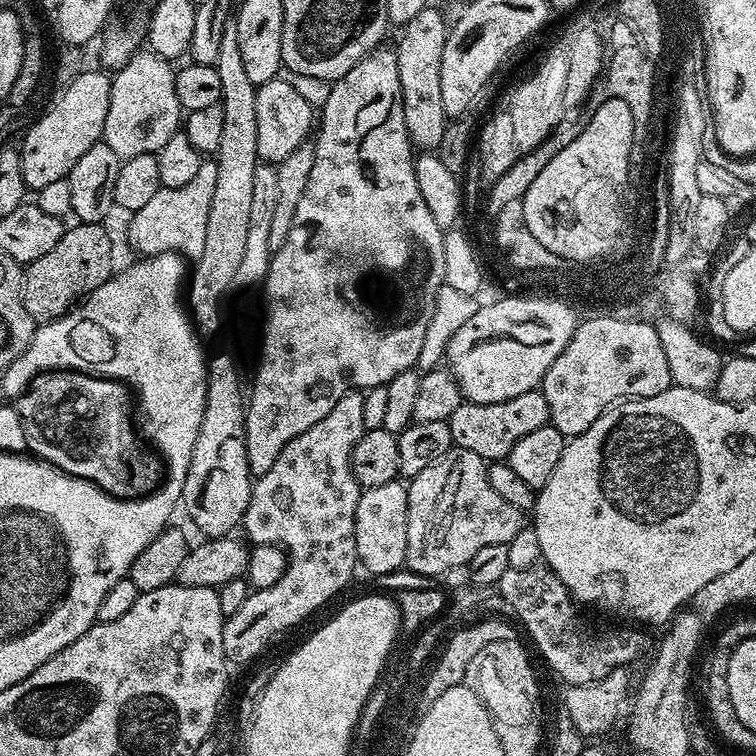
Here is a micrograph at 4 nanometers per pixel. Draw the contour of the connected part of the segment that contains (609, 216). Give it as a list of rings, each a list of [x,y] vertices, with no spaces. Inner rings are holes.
[[[611,97],[608,102],[598,107],[590,116],[590,124],[582,134],[563,147],[561,151],[538,174],[524,194],[527,224],[534,238],[540,236],[542,244],[548,244],[549,250],[565,261],[568,256],[587,258],[592,252],[608,248],[614,234],[618,234],[618,197],[620,180],[624,180],[628,153],[631,152],[634,138],[634,119],[630,107],[622,98]]]

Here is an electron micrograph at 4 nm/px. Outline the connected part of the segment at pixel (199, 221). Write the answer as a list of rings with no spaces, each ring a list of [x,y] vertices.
[[[215,159],[201,161],[197,175],[186,186],[176,188],[160,187],[157,194],[149,199],[142,209],[129,217],[128,242],[140,256],[157,256],[162,253],[177,252],[198,260],[205,252],[206,227],[214,189],[218,182],[218,168]]]

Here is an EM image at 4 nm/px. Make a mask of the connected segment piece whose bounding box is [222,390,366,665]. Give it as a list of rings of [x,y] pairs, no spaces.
[[[359,391],[347,392],[334,410],[322,418],[322,422],[314,422],[310,430],[291,440],[280,451],[270,470],[266,470],[266,474],[259,476],[252,485],[250,506],[242,521],[243,535],[253,545],[276,544],[283,548],[288,553],[288,569],[284,577],[274,582],[274,586],[255,589],[246,598],[242,610],[225,619],[222,630],[224,659],[233,665],[254,659],[279,632],[302,623],[311,612],[318,611],[331,596],[338,595],[351,582],[352,571],[357,571],[354,510],[358,510],[362,489],[352,472],[352,451],[366,431],[362,422],[363,405],[364,398]]]

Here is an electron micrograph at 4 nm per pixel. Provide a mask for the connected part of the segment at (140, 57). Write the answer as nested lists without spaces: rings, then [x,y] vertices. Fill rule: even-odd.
[[[141,50],[133,54],[126,66],[115,69],[111,81],[102,142],[110,146],[121,161],[138,154],[160,152],[182,124],[182,109],[178,94],[174,94],[176,74],[173,65],[163,60],[157,52]]]

